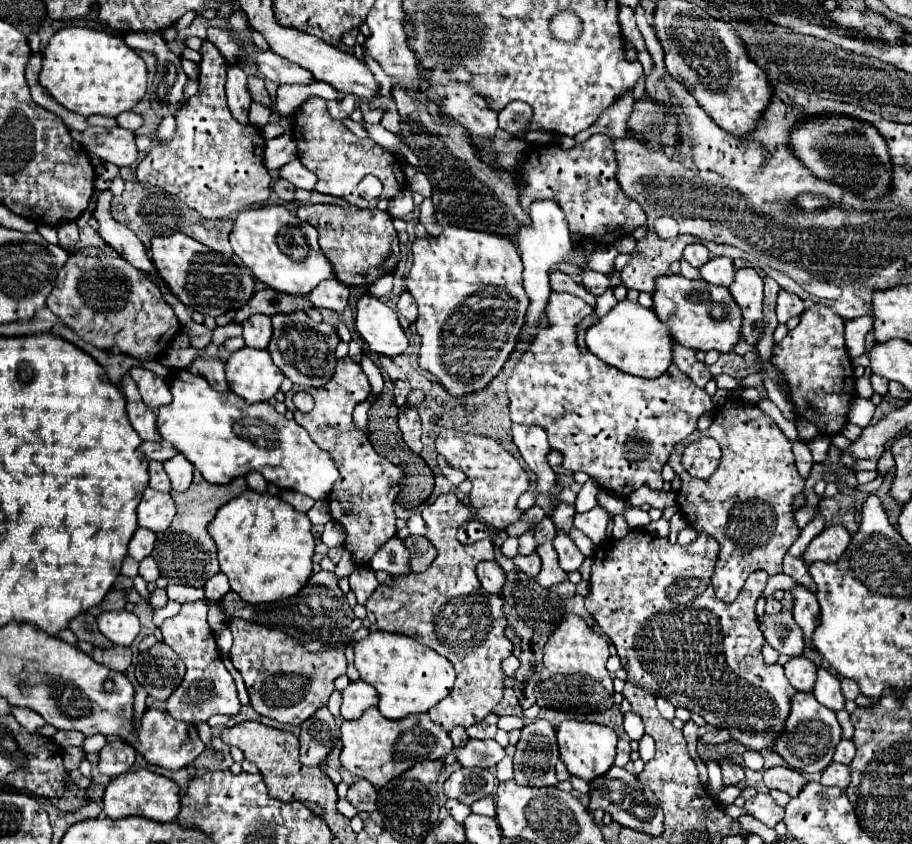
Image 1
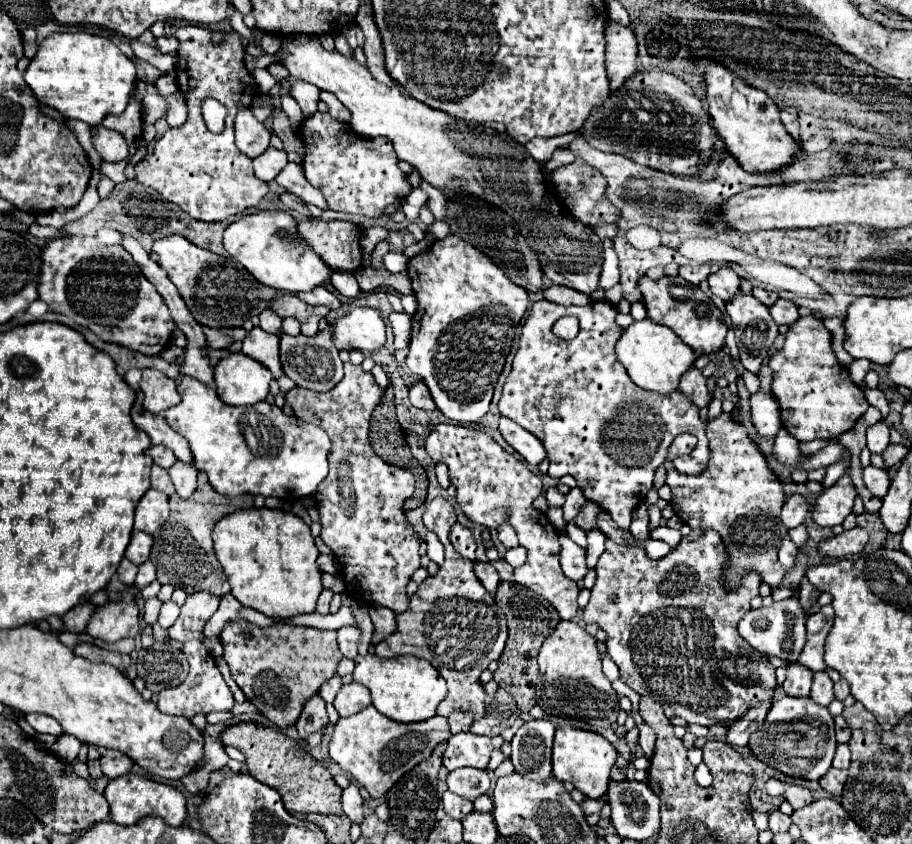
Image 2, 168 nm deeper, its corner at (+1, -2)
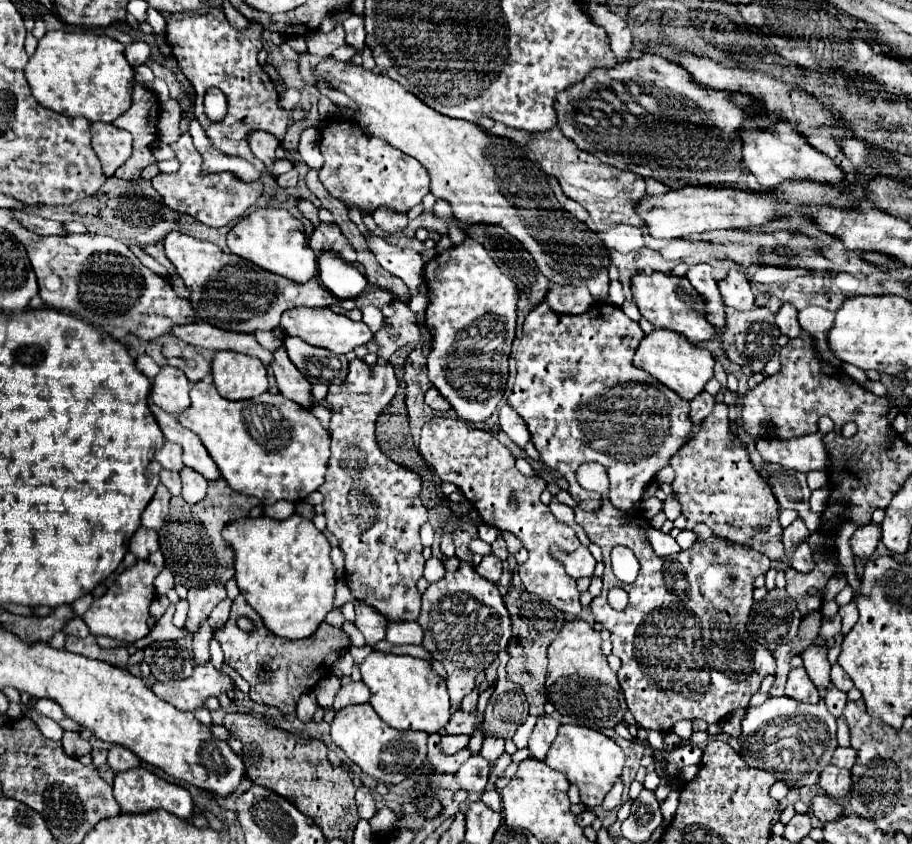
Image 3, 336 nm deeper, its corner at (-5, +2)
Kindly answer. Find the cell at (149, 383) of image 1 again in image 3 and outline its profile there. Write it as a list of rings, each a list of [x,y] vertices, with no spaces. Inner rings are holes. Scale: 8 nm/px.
[[[164,366],[152,380],[150,398],[168,414],[180,414],[190,406],[190,382],[180,368]]]

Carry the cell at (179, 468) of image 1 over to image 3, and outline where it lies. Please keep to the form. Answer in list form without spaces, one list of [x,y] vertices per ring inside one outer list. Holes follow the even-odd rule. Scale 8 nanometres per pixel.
[[[184,468],[180,472],[182,476],[182,496],[186,502],[196,504],[198,500],[202,500],[206,496],[206,488],[208,488],[208,480],[204,476],[200,476],[196,470],[192,468]]]

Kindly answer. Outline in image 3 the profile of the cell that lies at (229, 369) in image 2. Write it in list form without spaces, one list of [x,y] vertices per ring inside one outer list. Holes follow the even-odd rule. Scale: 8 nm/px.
[[[216,352],[212,358],[214,386],[226,400],[248,400],[268,392],[266,366],[238,352]]]

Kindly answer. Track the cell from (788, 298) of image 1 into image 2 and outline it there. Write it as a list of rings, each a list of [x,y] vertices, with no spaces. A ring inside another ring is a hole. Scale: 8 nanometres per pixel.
[[[782,298],[770,308],[770,314],[772,314],[772,318],[776,320],[778,326],[782,326],[782,324],[790,326],[792,322],[796,322],[796,320],[800,318],[800,314],[798,314],[798,306],[796,306],[794,302],[790,302],[790,300],[782,300]]]

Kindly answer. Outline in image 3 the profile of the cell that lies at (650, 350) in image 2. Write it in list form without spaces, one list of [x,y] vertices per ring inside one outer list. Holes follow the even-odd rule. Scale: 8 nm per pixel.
[[[654,330],[652,334],[648,334],[636,350],[634,364],[638,368],[646,370],[648,374],[652,374],[654,378],[658,378],[664,386],[668,386],[680,398],[684,398],[688,402],[694,400],[694,396],[698,396],[704,390],[704,386],[710,378],[714,378],[712,354],[706,348],[686,342],[682,336],[678,336],[676,332],[670,332],[670,330]]]

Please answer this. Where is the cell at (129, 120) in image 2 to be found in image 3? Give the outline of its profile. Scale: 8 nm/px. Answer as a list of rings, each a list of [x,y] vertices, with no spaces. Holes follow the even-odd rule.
[[[134,82],[132,106],[112,122],[116,128],[128,130],[134,138],[132,158],[128,158],[126,164],[118,168],[118,172],[114,174],[116,178],[138,180],[142,170],[148,164],[156,162],[156,158],[152,158],[150,146],[158,140],[158,116],[160,104],[156,100],[156,94],[150,88]]]

